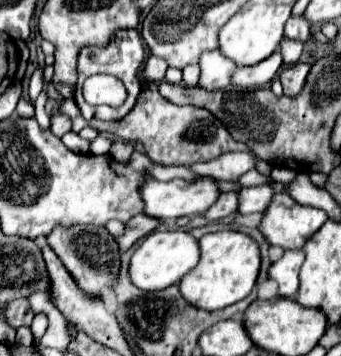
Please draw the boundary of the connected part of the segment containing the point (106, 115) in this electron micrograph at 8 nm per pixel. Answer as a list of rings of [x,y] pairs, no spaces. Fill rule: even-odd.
[[[116,30],[116,34],[112,36],[112,42],[108,46],[84,46],[84,50],[80,50],[78,54],[78,84],[76,84],[76,92],[74,92],[74,102],[82,114],[84,120],[116,120],[122,118],[124,114],[128,114],[128,110],[132,110],[132,106],[136,104],[136,98],[140,94],[140,78],[138,78],[138,70],[142,68],[144,62],[144,40],[140,30]],[[94,74],[110,74],[120,78],[126,84],[128,90],[128,98],[120,108],[110,108],[110,106],[90,106],[84,98],[82,98],[82,84],[86,78],[94,76]]]

